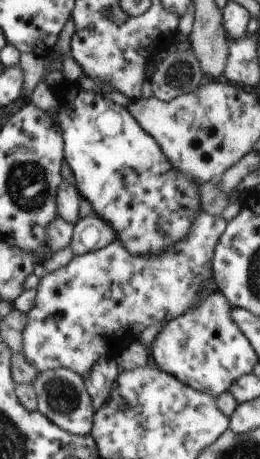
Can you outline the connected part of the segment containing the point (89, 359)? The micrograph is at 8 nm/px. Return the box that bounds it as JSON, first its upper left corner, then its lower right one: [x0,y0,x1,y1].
[22,209,227,376]

